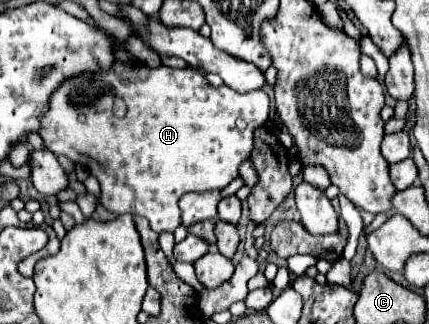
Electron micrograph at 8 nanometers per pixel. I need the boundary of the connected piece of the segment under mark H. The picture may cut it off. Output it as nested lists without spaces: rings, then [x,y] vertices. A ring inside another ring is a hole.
[[[115,61],[115,65],[111,67],[111,71],[107,73],[95,73],[95,75],[81,75],[81,77],[75,77],[67,83],[63,83],[51,97],[49,101],[49,111],[45,113],[43,117],[43,127],[39,131],[39,135],[43,137],[45,141],[45,147],[55,153],[55,155],[65,155],[69,157],[71,161],[77,161],[77,163],[83,163],[91,169],[91,173],[99,179],[101,183],[101,203],[105,209],[109,209],[111,213],[117,213],[117,215],[123,215],[123,213],[129,213],[129,215],[141,215],[141,217],[147,217],[149,223],[151,223],[151,229],[155,229],[157,233],[163,233],[163,231],[175,231],[175,227],[181,225],[181,213],[179,213],[179,197],[187,191],[209,191],[209,189],[223,189],[227,187],[235,177],[239,177],[239,165],[249,159],[251,155],[251,149],[253,149],[253,133],[255,129],[263,127],[265,121],[269,117],[269,97],[259,89],[259,91],[251,91],[251,93],[235,93],[231,87],[227,85],[221,85],[221,87],[213,87],[207,77],[191,67],[187,69],[173,69],[173,67],[157,67],[157,69],[149,69],[147,65],[139,67],[139,65],[123,65],[121,61]],[[115,97],[121,97],[125,99],[125,107],[127,107],[127,113],[125,117],[115,117],[113,113],[113,101]]]

